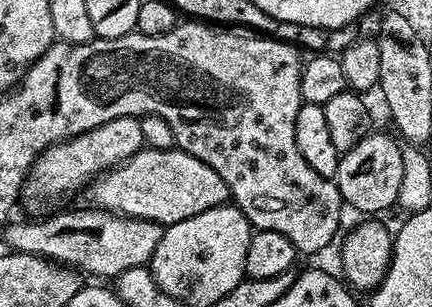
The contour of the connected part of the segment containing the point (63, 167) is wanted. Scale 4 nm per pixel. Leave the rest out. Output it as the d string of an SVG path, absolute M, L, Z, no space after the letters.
M128 115L115 121L107 121L87 133L66 139L63 143L54 143L46 147L42 155L37 156L29 174L25 177L24 194L38 199L41 203L53 203L64 195L84 192L89 184L106 171L112 171L120 163L126 163L136 151L146 146L145 131L141 128L140 118Z

